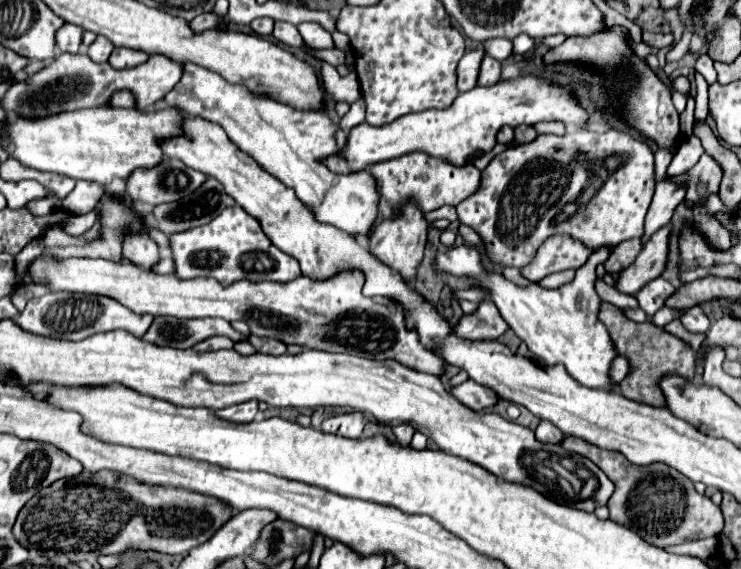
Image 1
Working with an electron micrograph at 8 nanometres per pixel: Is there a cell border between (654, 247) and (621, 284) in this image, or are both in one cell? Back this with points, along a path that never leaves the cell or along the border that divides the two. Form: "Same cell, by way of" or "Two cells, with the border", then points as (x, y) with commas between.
Same cell, by way of (644, 269)

